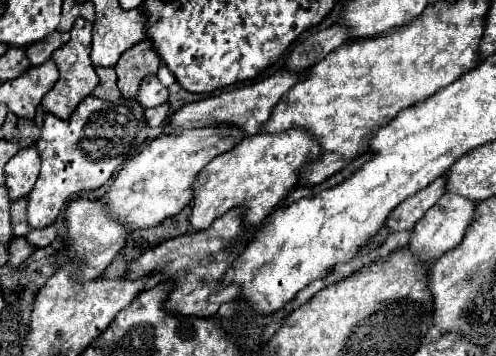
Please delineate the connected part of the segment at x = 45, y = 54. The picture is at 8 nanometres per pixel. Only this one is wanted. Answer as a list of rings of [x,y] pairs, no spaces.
[[[54,32],[54,34],[46,36],[42,42],[30,44],[30,46],[26,48],[26,56],[28,56],[28,60],[30,60],[32,66],[40,66],[40,64],[44,64],[46,60],[50,60],[52,52],[54,52],[56,48],[60,48],[60,46],[62,46],[62,34],[60,34],[60,32]]]

